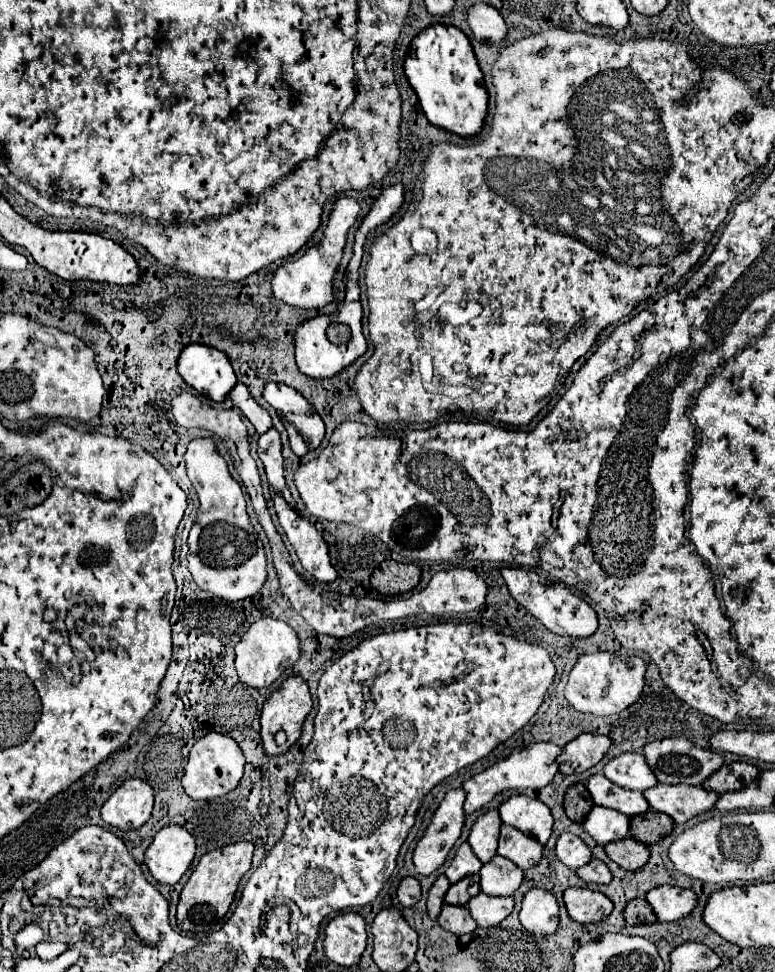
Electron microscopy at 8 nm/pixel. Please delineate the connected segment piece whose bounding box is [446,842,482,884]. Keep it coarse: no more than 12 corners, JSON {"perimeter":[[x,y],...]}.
{"perimeter":[[470,844],[458,848],[446,868],[454,884],[466,876],[478,874],[482,862]]}

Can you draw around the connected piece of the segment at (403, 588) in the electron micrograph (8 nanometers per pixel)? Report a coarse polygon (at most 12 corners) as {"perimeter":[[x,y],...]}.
{"perimeter":[[384,560],[370,584],[380,594],[404,594],[420,582],[416,564]]}

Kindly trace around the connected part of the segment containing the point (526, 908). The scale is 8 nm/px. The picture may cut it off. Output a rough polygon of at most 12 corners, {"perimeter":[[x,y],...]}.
{"perimeter":[[534,888],[524,894],[520,922],[528,932],[558,928],[558,902]]}

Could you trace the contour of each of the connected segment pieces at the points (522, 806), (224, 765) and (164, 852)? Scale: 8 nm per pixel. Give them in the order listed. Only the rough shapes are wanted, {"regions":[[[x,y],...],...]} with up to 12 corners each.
{"regions":[[[518,794],[502,802],[504,824],[546,844],[554,818],[544,802]],[[208,732],[182,778],[192,800],[214,800],[242,780],[236,740]],[[162,828],[146,850],[160,884],[176,884],[194,860],[194,836]]]}

